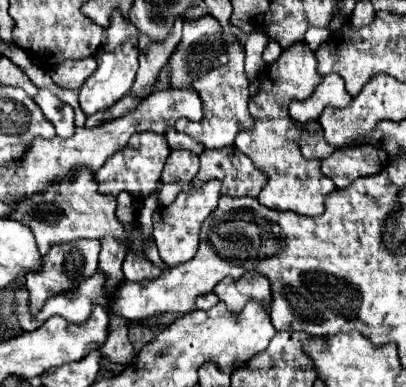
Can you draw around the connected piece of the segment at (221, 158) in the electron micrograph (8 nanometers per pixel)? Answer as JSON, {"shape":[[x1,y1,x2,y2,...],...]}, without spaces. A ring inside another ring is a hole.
{"shape":[[236,147,206,149,200,155,200,171,192,179,192,185,200,187,212,179,218,179,222,183,220,193,230,197,258,197,268,181,266,173]]}

